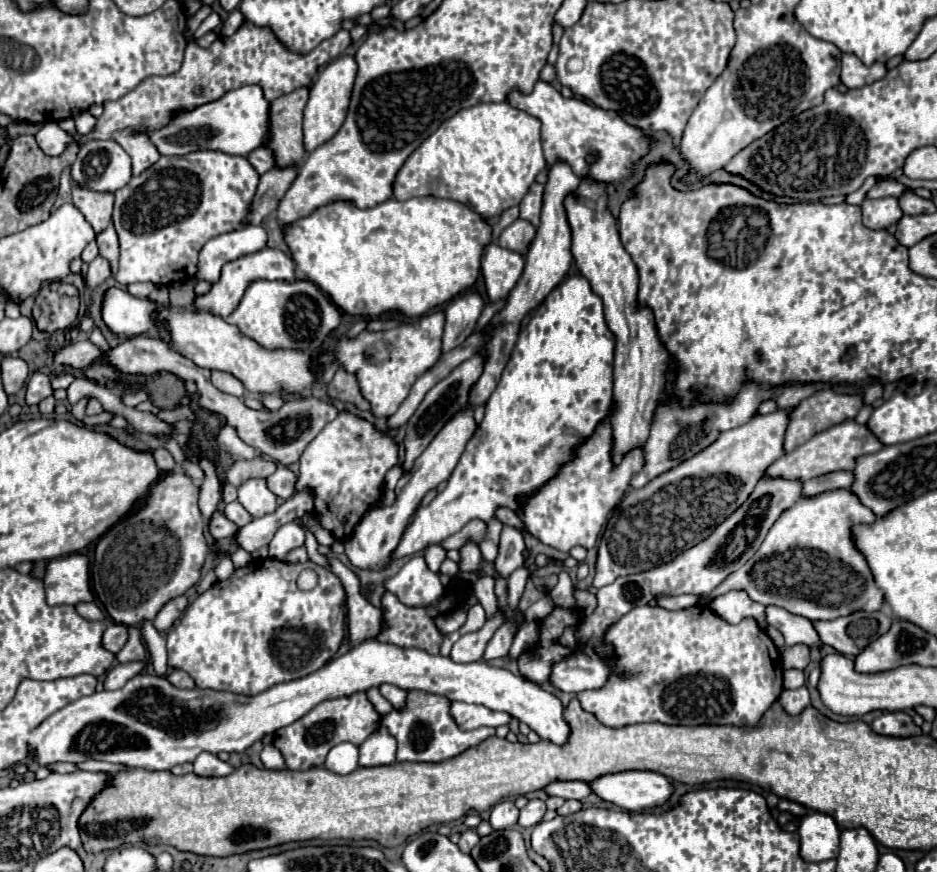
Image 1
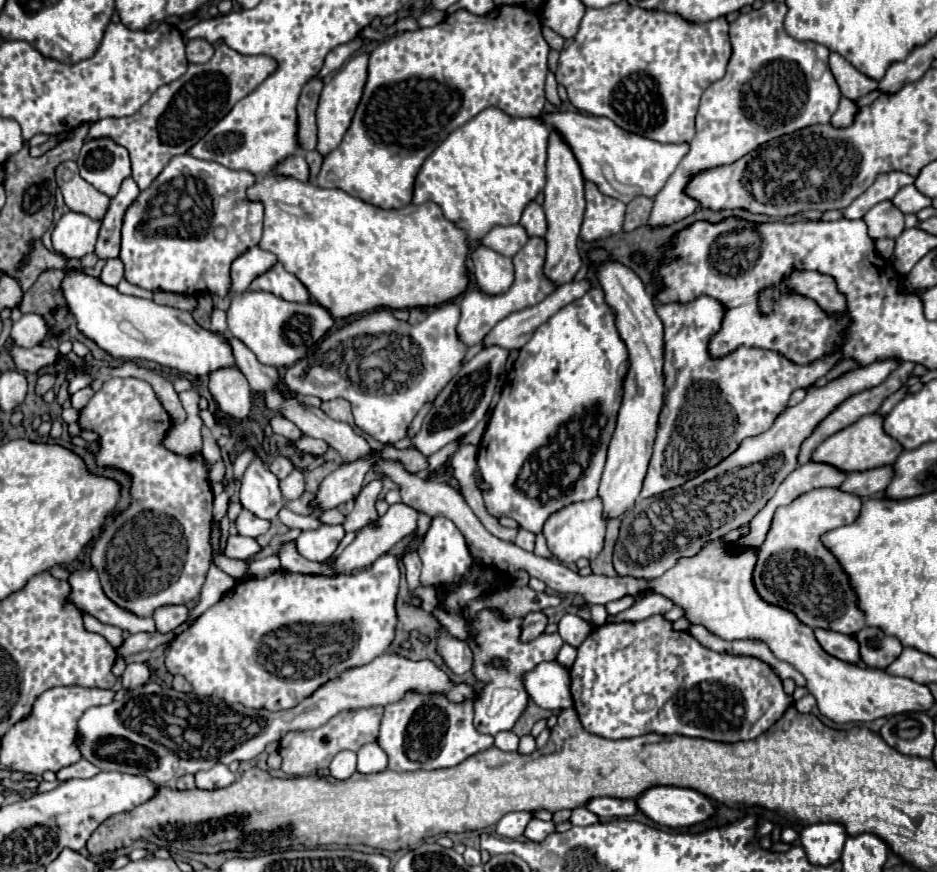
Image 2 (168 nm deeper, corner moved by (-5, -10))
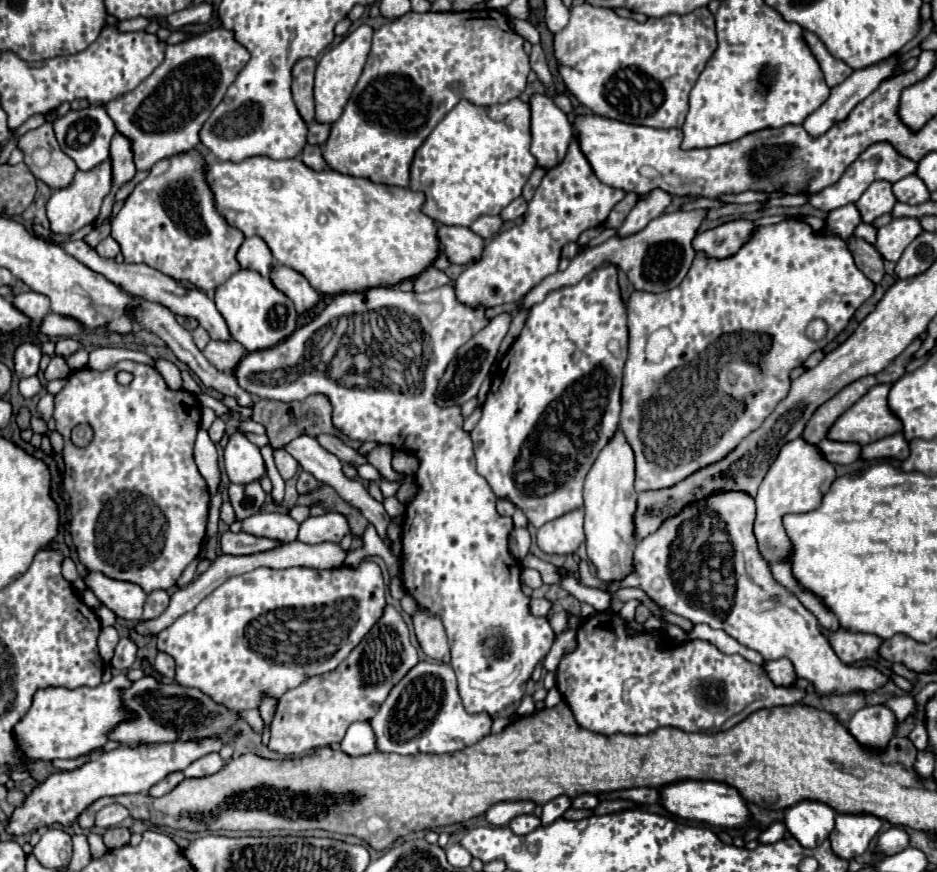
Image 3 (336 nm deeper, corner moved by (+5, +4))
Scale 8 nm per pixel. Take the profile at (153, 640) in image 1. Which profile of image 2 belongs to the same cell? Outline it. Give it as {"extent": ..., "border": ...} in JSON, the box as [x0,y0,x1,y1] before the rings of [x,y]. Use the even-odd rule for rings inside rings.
{"extent":[66,568,156,632],"border":[[[92,568],[74,570],[68,582],[70,596],[66,598],[66,602],[74,604],[82,614],[90,614],[104,624],[118,626],[128,632],[156,632],[156,624],[152,618],[134,616],[132,612],[126,612],[118,608],[112,600],[108,600],[102,592],[98,574]]]}

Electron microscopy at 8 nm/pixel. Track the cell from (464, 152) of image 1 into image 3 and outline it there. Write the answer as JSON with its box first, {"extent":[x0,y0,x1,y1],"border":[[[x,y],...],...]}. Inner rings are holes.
{"extent":[410,98,536,226],"border":[[[514,98],[506,104],[474,106],[468,100],[460,100],[416,150],[410,168],[410,188],[426,194],[422,212],[436,224],[470,226],[478,216],[500,214],[502,208],[516,200],[534,168],[536,158],[530,152],[530,106],[526,102]]]}

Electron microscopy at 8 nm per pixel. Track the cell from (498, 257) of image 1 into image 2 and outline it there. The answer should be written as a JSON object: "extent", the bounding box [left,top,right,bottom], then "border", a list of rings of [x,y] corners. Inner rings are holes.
{"extent":[472,246,514,296],"border":[[[480,246],[472,254],[474,262],[474,278],[482,292],[490,296],[498,296],[510,288],[514,282],[514,264],[510,258],[494,252],[492,248]]]}

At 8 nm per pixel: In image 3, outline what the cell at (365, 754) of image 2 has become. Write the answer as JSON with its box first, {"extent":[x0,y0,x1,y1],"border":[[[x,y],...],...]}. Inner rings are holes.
{"extent":[342,722,376,756],"border":[[[354,722],[342,740],[342,752],[350,756],[364,756],[374,750],[376,750],[376,736],[370,722]]]}

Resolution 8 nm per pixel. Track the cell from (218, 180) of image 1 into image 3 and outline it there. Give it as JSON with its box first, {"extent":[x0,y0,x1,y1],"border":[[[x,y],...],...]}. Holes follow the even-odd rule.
{"extent":[112,152,244,292],"border":[[[184,152],[154,164],[150,176],[134,186],[124,208],[112,220],[112,238],[122,246],[124,262],[146,264],[208,292],[240,270],[236,252],[244,234],[230,228],[216,212],[204,180],[204,164],[206,160],[196,152]]]}

